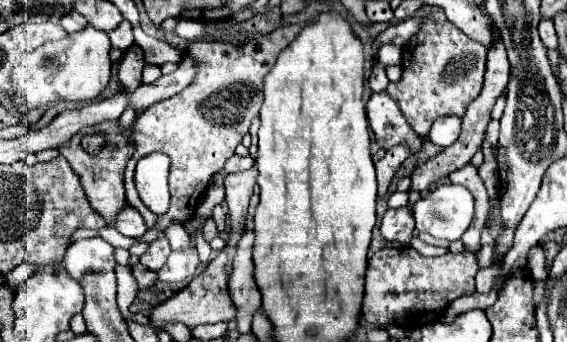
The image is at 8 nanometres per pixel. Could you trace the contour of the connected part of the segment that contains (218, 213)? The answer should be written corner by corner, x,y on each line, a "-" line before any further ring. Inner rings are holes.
220,204
214,207
212,217
216,223
219,232
223,232
227,229
227,213

